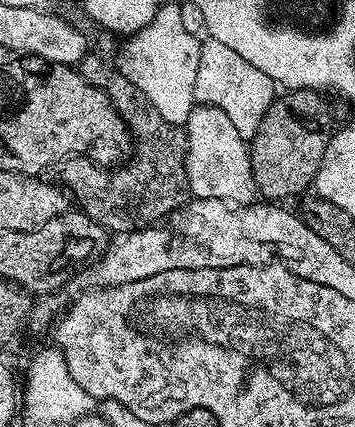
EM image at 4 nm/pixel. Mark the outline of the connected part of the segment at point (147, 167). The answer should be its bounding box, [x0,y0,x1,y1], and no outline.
[58,51,191,234]

